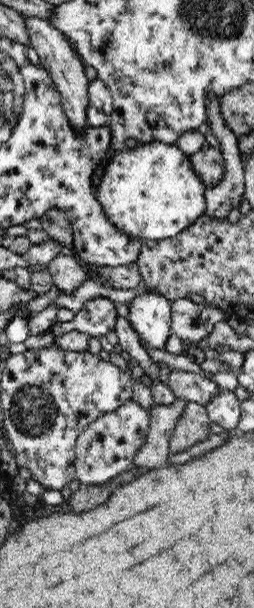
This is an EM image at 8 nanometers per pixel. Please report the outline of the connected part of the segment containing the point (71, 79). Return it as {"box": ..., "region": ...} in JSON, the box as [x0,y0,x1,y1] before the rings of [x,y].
{"box":[24,17,91,130],"region":[[[24,17],[25,26],[30,36],[30,47],[35,49],[41,58],[40,67],[45,69],[53,80],[54,86],[60,93],[60,100],[68,118],[68,124],[73,130],[83,130],[89,127],[87,123],[87,107],[91,104],[88,98],[88,85],[85,74],[85,64],[72,48],[65,36],[49,24],[43,17]]]}

